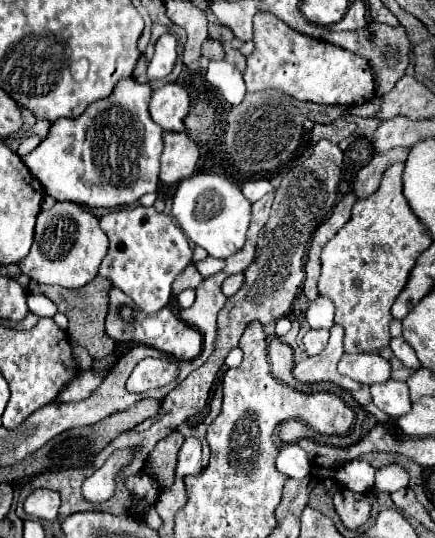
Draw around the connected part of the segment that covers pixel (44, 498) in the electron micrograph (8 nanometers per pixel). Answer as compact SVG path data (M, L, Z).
M36 489L25 501L25 513L35 519L55 520L59 516L61 498L50 489Z

